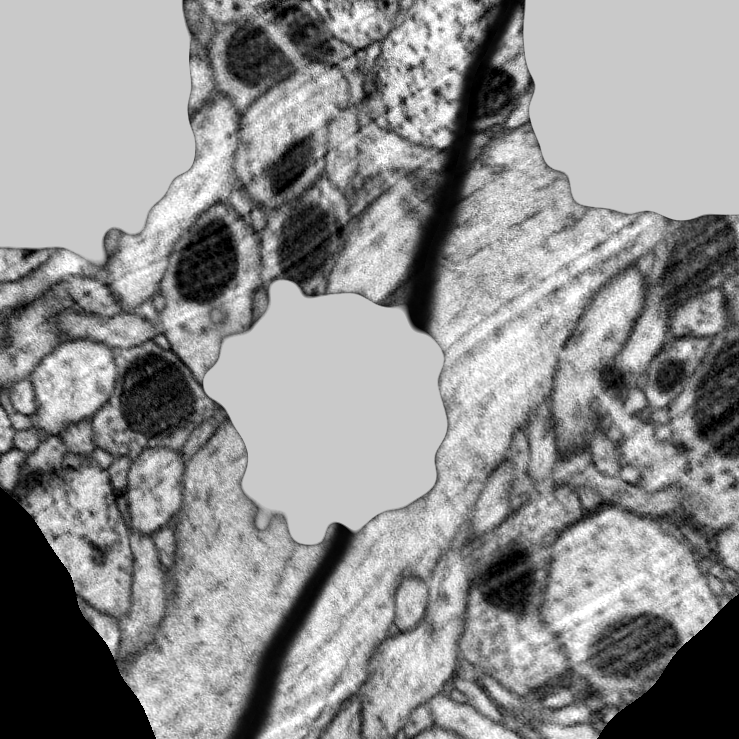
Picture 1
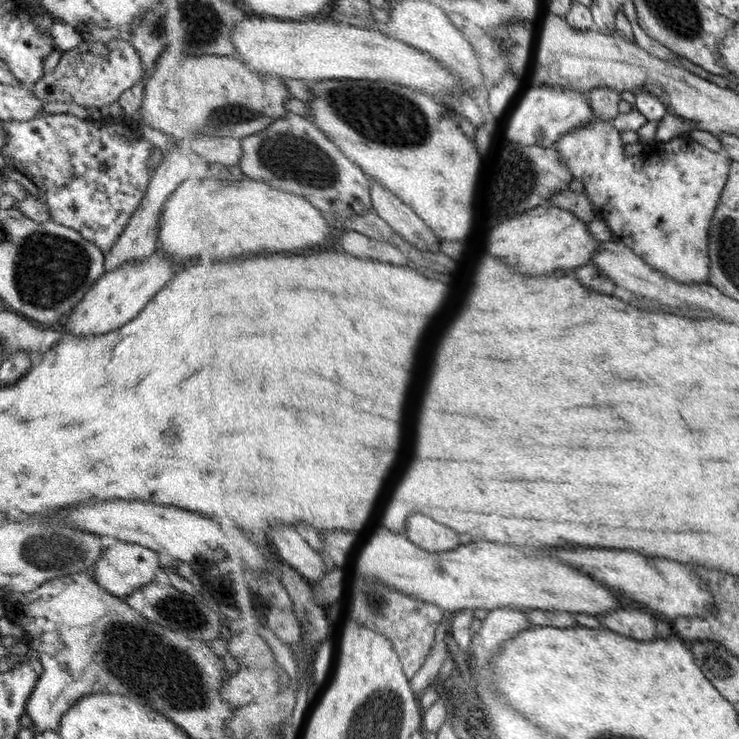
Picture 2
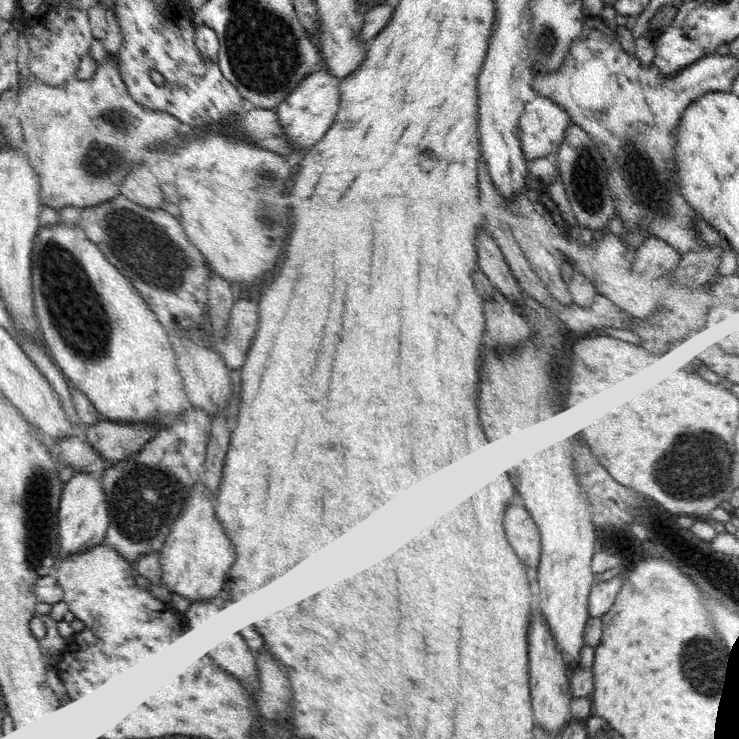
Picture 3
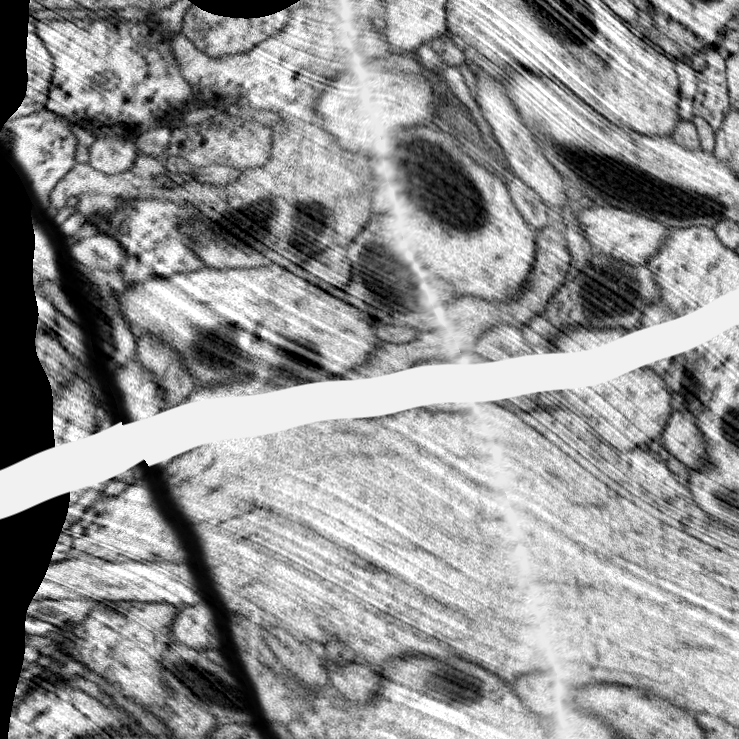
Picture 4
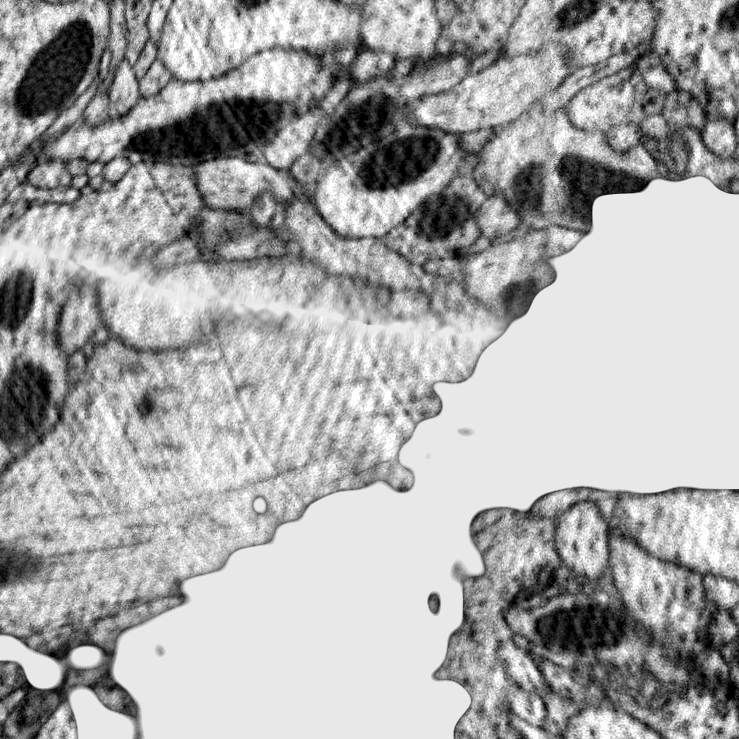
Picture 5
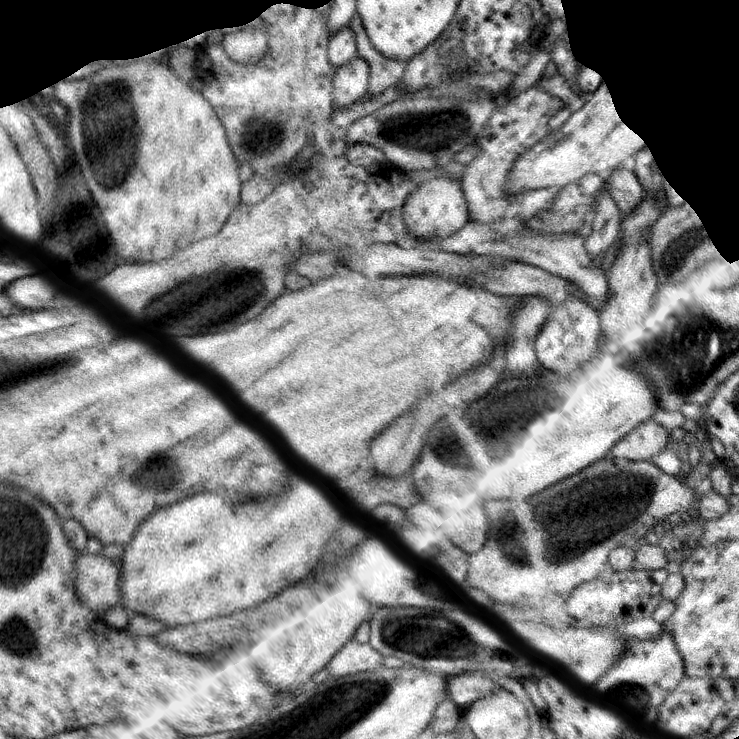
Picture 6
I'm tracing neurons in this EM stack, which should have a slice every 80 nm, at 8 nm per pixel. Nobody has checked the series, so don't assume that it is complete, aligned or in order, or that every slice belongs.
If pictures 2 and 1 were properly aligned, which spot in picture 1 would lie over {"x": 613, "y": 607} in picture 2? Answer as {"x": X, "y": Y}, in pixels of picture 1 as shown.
{"x": 378, "y": 737}

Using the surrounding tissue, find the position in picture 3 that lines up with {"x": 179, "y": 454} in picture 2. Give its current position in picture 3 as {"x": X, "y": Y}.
{"x": 437, "y": 166}

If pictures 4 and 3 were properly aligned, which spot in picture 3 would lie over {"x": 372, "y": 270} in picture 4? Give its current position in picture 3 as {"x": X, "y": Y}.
{"x": 140, "y": 224}

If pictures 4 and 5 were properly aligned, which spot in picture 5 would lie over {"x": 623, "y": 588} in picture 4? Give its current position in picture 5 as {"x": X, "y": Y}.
{"x": 145, "y": 510}

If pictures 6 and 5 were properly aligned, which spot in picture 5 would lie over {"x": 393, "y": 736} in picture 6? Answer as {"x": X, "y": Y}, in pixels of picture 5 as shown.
{"x": 278, "y": 55}

